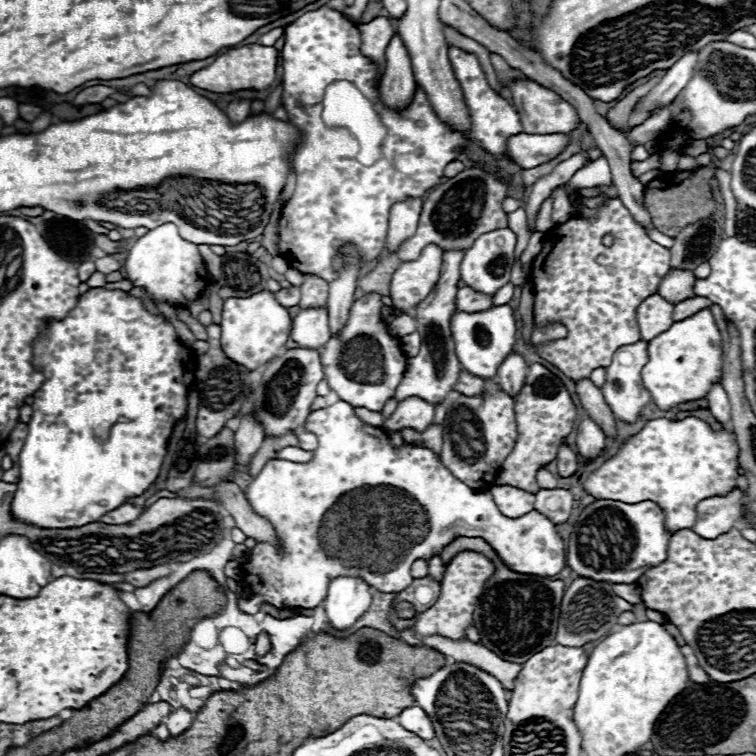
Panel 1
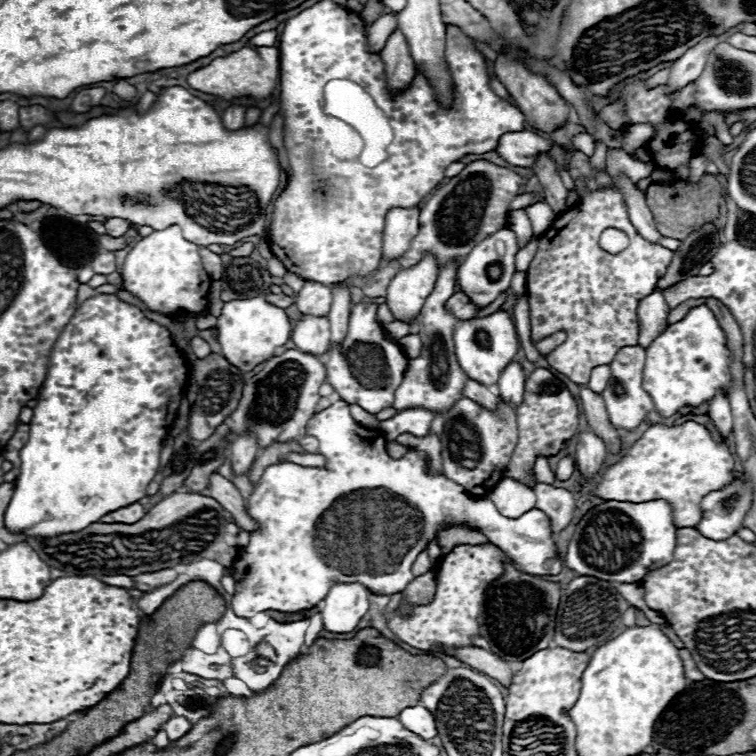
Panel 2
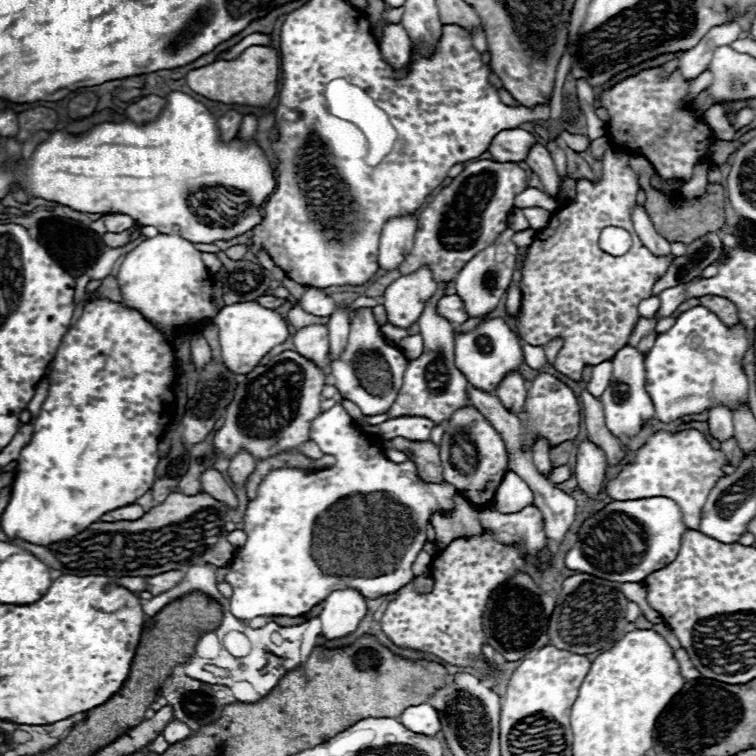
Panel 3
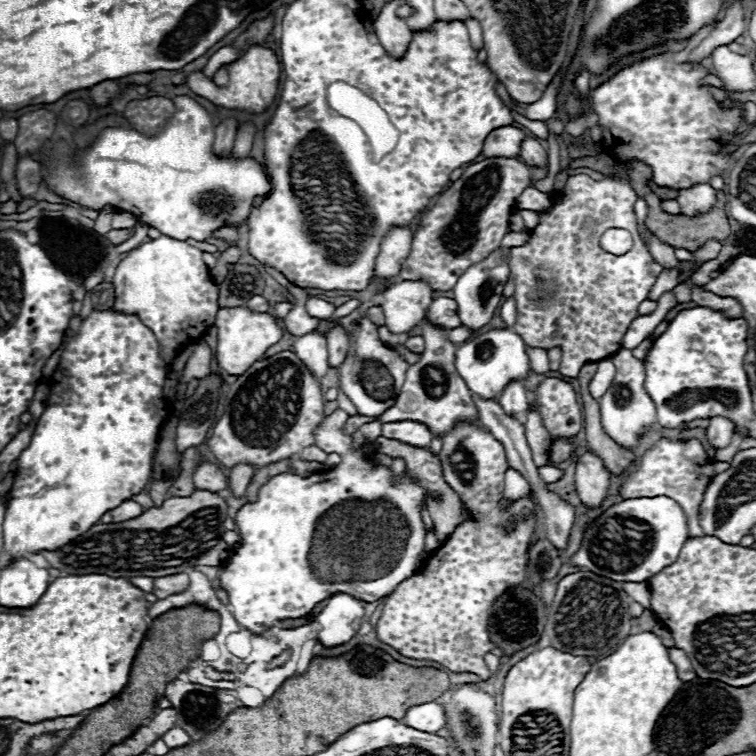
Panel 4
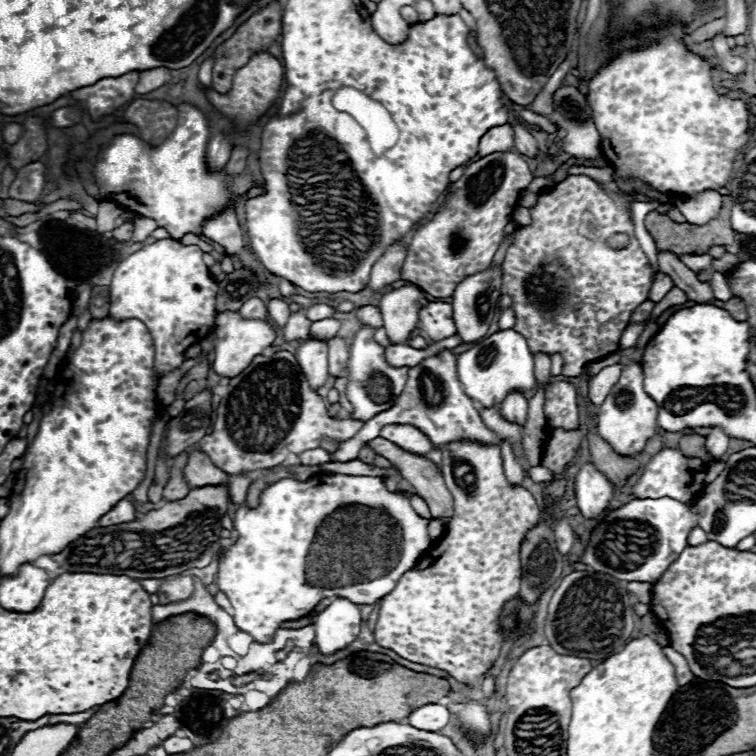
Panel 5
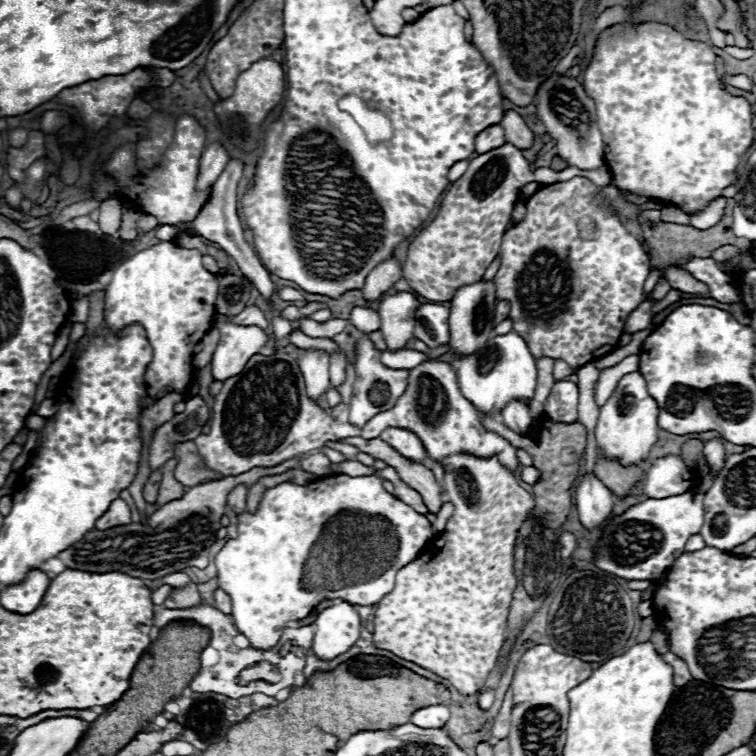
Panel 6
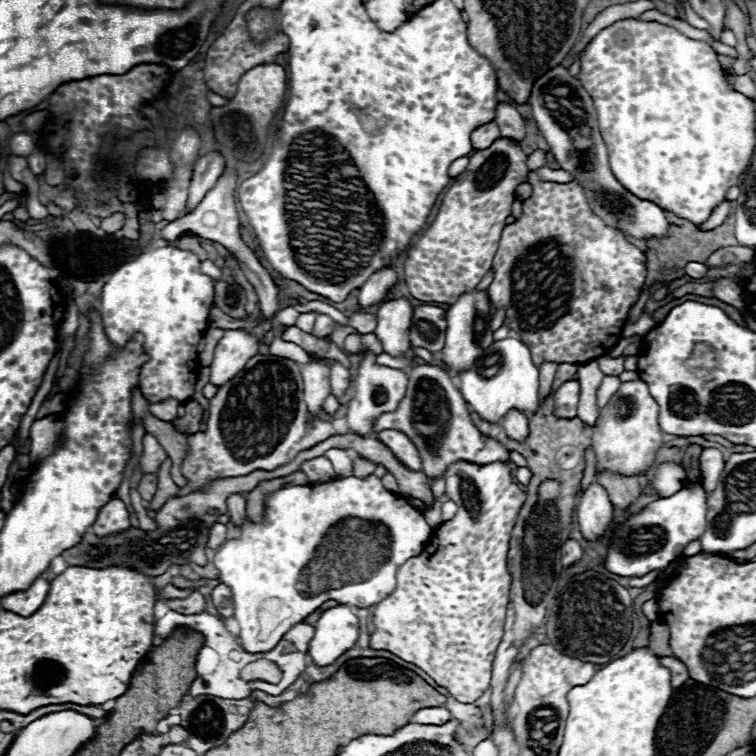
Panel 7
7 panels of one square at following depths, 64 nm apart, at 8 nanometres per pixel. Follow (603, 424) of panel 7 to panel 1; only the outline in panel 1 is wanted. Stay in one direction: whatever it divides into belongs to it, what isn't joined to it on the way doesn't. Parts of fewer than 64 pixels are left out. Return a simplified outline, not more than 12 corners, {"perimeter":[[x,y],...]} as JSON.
{"perimeter":[[648,342],[620,346],[602,394],[616,420],[634,422],[652,400],[640,370]]}

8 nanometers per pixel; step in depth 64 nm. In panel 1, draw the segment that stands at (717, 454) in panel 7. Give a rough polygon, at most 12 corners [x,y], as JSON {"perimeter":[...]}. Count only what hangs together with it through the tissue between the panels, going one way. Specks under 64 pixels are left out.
{"perimeter":[[720,382],[712,384],[706,398],[718,422],[730,420],[730,402]]}

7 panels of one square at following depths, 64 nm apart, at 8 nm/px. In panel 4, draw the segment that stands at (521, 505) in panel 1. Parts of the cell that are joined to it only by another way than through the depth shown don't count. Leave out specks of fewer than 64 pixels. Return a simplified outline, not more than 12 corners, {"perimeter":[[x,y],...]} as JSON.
{"perimeter":[[508,468],[504,500],[532,496],[526,478]]}

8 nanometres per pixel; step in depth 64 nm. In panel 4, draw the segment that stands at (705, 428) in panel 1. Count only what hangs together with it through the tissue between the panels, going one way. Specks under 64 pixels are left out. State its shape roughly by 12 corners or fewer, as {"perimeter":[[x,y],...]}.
{"perimeter":[[660,438],[624,474],[622,498],[666,494],[704,536],[698,508],[714,462],[696,438]]}

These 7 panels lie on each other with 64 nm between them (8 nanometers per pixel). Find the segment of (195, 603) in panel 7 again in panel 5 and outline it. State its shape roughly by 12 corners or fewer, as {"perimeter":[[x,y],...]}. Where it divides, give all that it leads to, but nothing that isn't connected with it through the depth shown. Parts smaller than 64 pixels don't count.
{"perimeter":[[190,576],[166,578],[160,584],[160,602],[188,598],[194,592]]}

